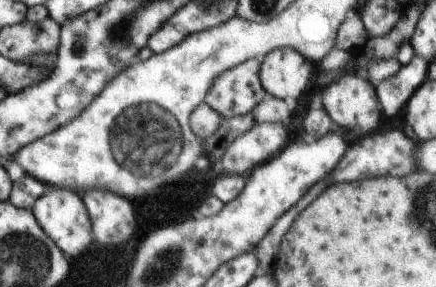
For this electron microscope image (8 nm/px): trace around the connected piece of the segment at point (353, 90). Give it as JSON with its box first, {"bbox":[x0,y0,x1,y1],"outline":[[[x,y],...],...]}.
{"bbox":[319,74,383,136],"outline":[[[346,74],[346,76],[338,78],[336,82],[330,82],[328,86],[324,86],[319,103],[325,108],[328,116],[348,134],[357,128],[364,136],[380,130],[376,126],[383,115],[382,106],[378,106],[380,103],[378,103],[375,88],[361,75]]]}

